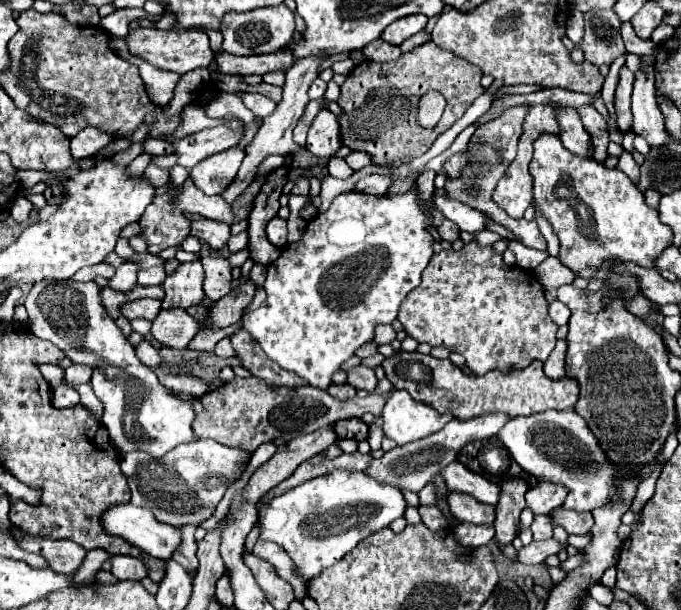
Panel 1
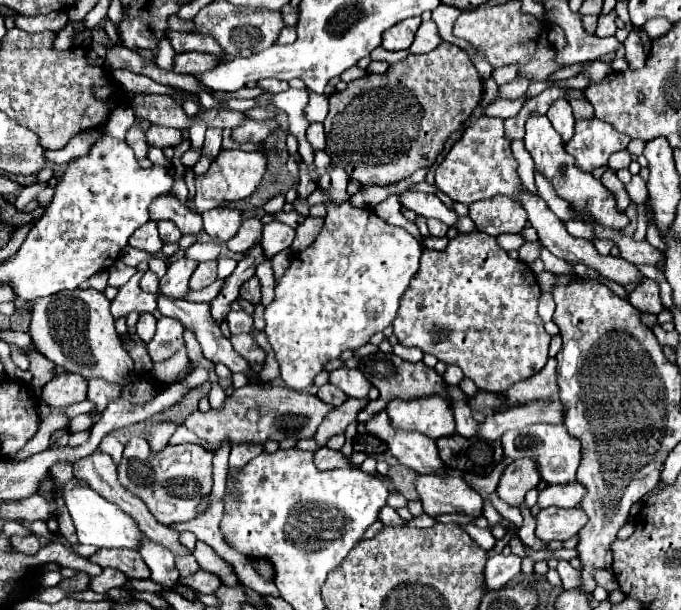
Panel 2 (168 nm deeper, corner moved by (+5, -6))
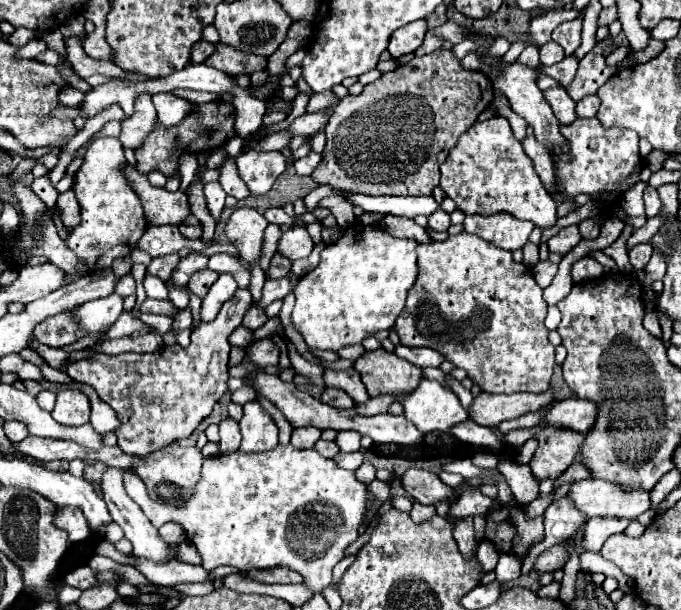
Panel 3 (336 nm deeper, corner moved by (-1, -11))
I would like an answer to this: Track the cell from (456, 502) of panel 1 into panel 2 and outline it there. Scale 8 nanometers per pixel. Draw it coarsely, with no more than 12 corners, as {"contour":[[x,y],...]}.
{"contour":[[460,475],[414,481],[424,513],[482,515]]}

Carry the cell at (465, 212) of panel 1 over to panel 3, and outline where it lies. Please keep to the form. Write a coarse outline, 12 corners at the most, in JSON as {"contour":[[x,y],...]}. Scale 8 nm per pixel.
{"contour":[[344,196],[364,212],[430,216],[434,196]]}

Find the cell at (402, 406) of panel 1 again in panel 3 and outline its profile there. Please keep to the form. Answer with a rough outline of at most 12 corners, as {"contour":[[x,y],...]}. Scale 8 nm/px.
{"contour":[[422,380],[402,400],[422,432],[450,432],[468,420],[458,396]]}

